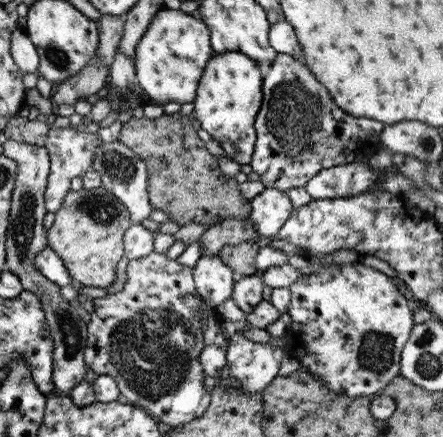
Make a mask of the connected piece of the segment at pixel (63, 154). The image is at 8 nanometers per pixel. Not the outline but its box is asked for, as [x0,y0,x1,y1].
[44,126,103,213]

